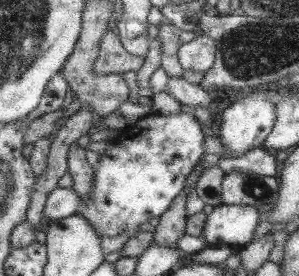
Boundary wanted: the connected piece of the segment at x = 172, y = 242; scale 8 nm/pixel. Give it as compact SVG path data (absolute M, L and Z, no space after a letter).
M196 166L186 182L186 188L176 197L168 212L159 218L159 225L155 230L155 242L167 247L178 249L178 240L187 234L188 210L187 194L195 187L195 182L203 171Z

